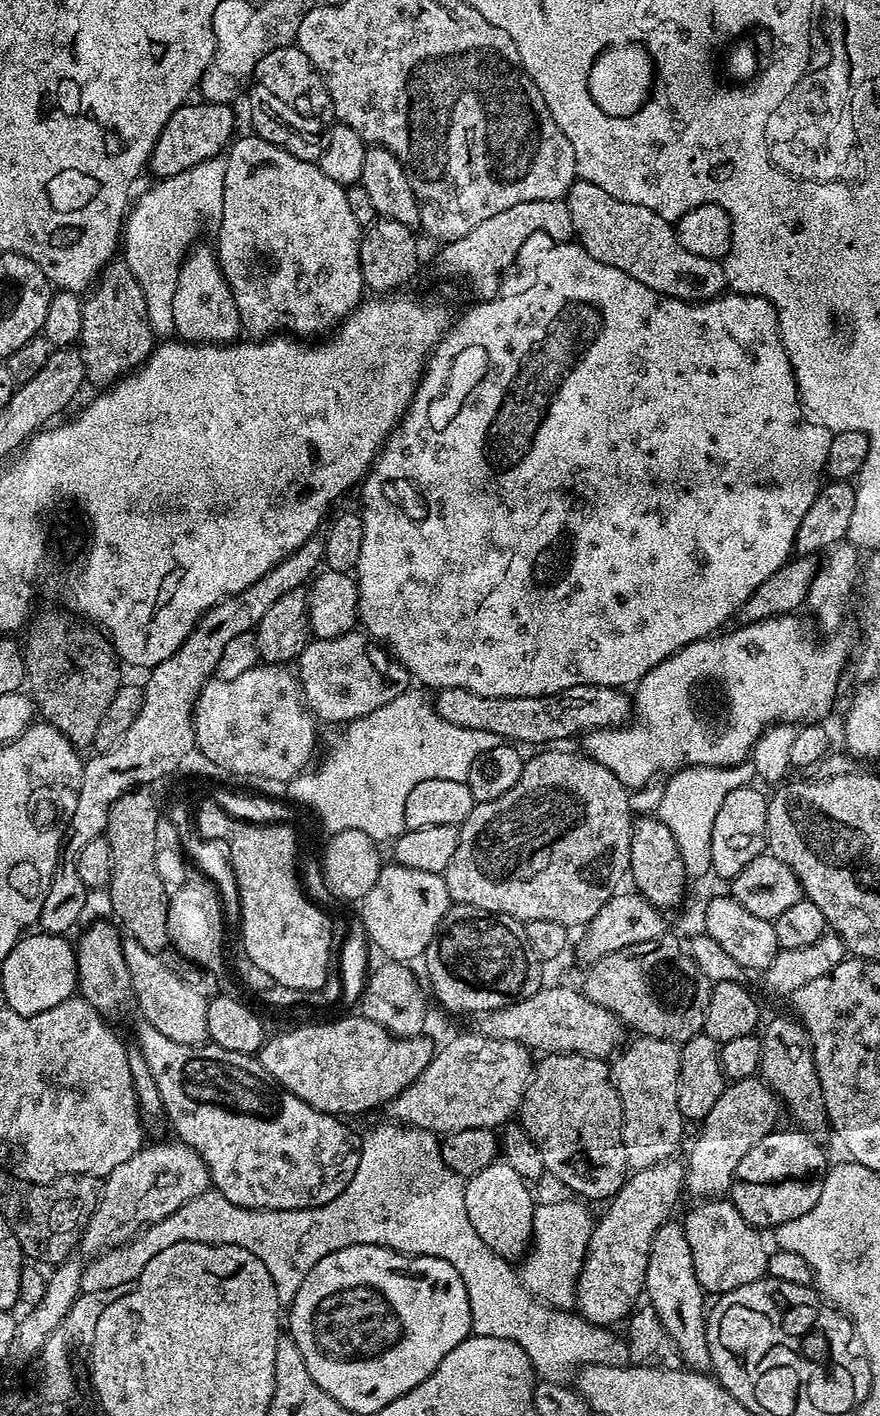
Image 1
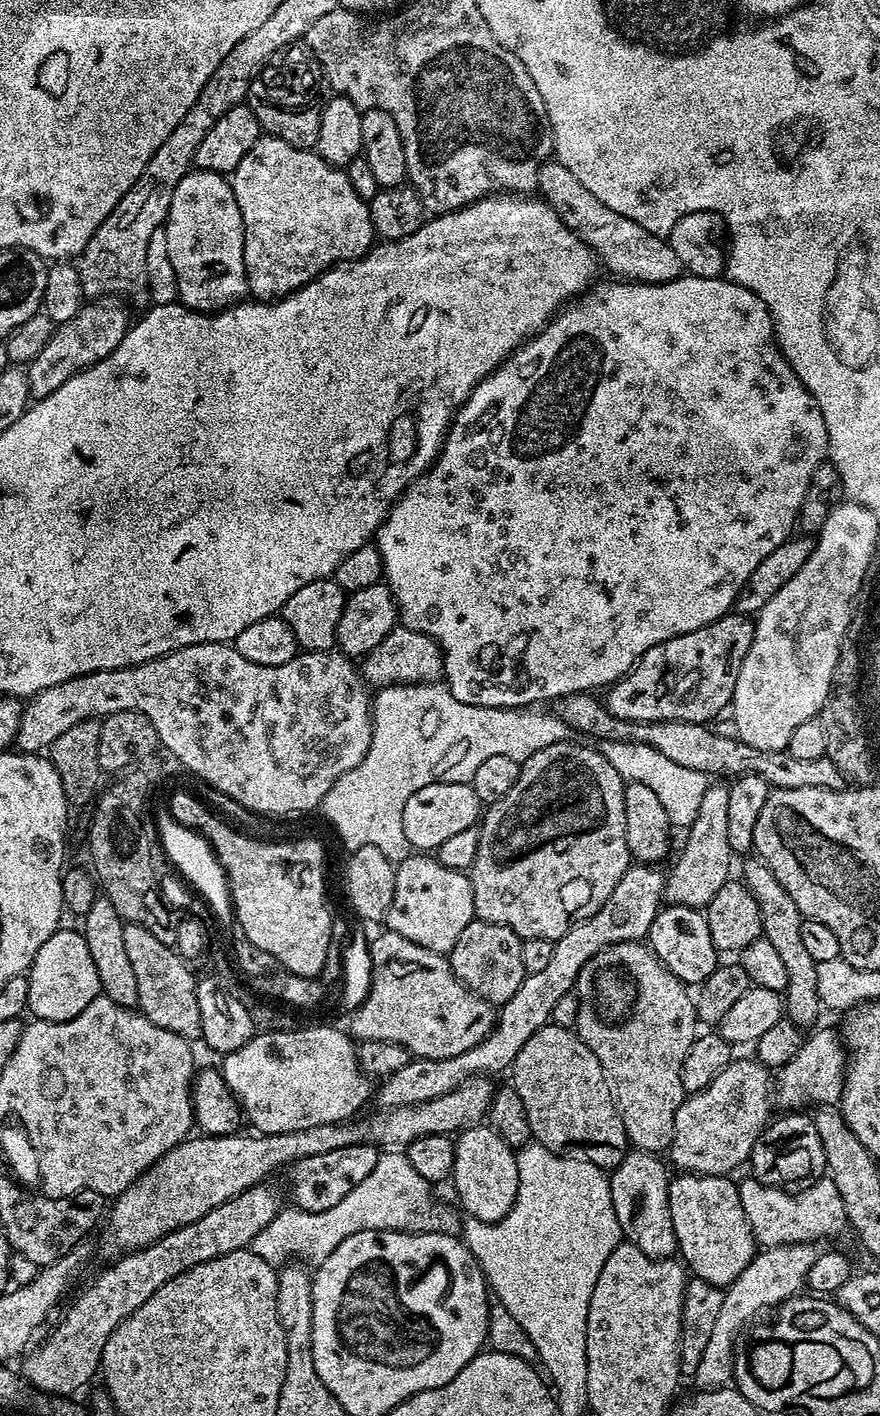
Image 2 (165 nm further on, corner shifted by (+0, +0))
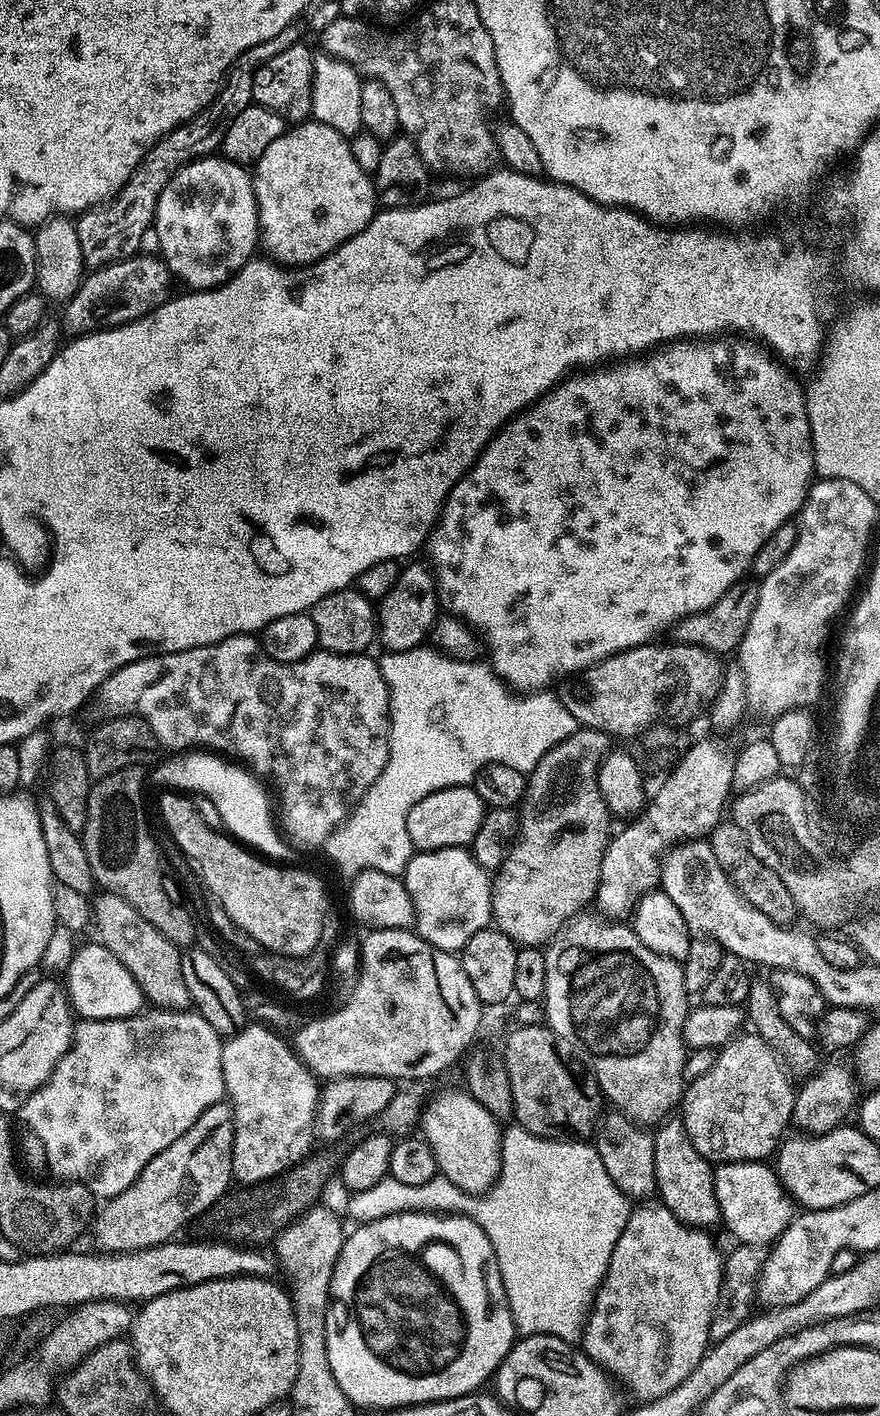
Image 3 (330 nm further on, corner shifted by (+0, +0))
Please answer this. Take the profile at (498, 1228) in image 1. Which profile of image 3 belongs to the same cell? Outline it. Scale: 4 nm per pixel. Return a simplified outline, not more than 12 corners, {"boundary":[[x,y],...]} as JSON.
{"boundary":[[467,1090],[423,1105],[439,1175],[479,1196],[500,1173],[502,1124]]}

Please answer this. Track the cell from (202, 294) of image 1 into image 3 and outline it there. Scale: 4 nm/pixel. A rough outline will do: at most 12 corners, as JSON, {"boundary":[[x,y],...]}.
{"boundary":[[213,154],[162,190],[159,255],[217,288],[260,239],[249,169]]}

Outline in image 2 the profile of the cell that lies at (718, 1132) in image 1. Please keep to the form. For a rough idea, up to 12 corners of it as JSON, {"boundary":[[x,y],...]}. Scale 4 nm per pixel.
{"boundary":[[819,1028],[775,1069],[784,1110],[832,1106],[846,1071],[842,1040]]}

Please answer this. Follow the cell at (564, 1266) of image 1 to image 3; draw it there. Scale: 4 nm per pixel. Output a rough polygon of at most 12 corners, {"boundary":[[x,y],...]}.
{"boundary":[[503,1129],[475,1196],[439,1174],[348,1198],[478,1222],[520,1336],[583,1337],[630,1200],[596,1147]]}

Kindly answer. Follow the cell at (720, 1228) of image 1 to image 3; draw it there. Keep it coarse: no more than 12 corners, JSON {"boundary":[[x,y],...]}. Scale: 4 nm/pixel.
{"boundary":[[669,1118],[652,1141],[659,1203],[719,1225],[713,1165]]}

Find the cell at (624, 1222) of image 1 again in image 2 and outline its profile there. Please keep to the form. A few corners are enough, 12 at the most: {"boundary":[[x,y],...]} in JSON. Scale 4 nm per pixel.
{"boundary":[[733,1059],[674,1114],[673,1169],[728,1176],[770,1123],[774,1084]]}

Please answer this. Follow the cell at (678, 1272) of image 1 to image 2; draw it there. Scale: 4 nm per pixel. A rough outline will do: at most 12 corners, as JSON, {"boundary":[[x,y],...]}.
{"boundary":[[630,1150],[608,1185],[623,1239],[677,1255],[670,1168]]}

